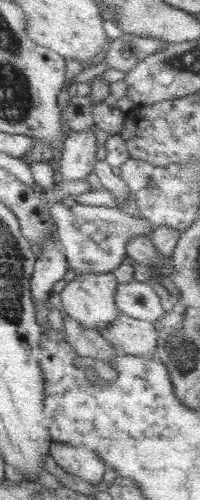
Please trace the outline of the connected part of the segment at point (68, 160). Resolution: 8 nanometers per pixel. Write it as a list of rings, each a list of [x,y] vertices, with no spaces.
[[[93,129],[71,131],[65,142],[64,151],[57,169],[62,180],[87,180],[97,164],[97,136]]]

